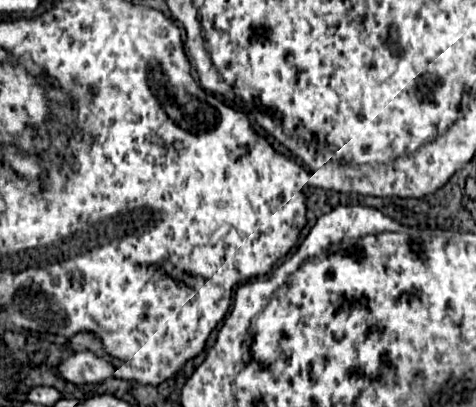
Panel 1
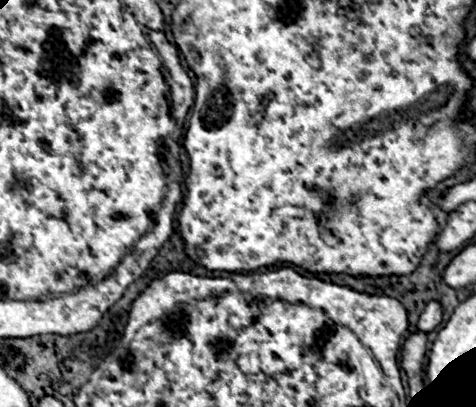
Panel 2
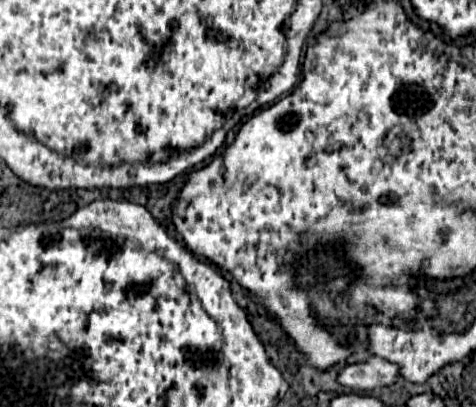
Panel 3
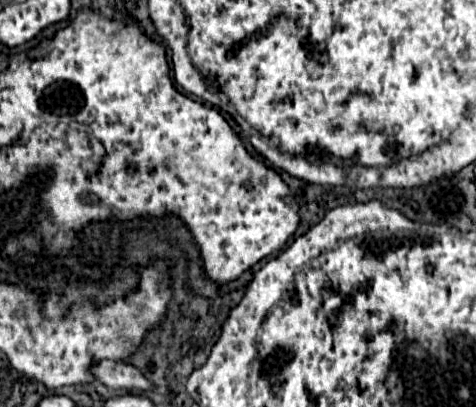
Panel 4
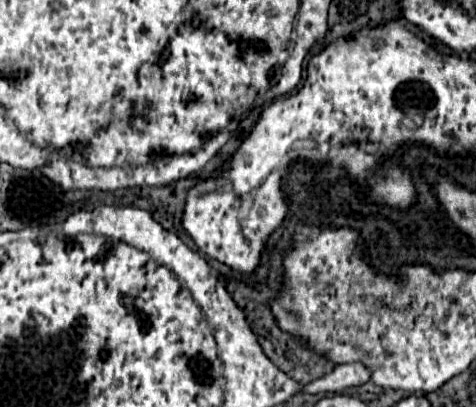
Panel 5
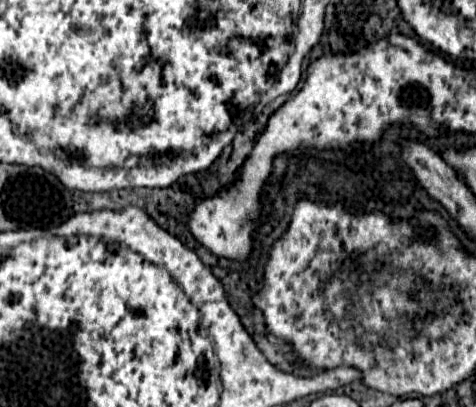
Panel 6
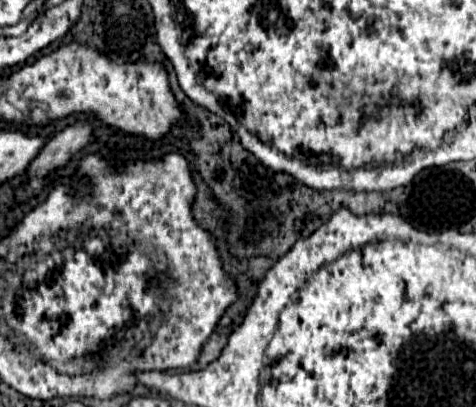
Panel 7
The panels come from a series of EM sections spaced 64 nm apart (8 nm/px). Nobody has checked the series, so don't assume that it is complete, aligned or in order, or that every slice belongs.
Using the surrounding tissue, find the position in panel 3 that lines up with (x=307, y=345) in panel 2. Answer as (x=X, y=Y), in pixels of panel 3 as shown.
(x=189, y=353)

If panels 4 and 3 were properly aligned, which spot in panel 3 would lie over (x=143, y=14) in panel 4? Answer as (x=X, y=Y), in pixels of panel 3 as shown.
(x=332, y=14)

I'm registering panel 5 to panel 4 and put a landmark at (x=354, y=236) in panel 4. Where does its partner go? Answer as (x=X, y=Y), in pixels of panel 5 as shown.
(x=121, y=236)

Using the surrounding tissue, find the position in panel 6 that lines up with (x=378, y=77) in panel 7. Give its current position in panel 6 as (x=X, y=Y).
(x=97, y=77)

